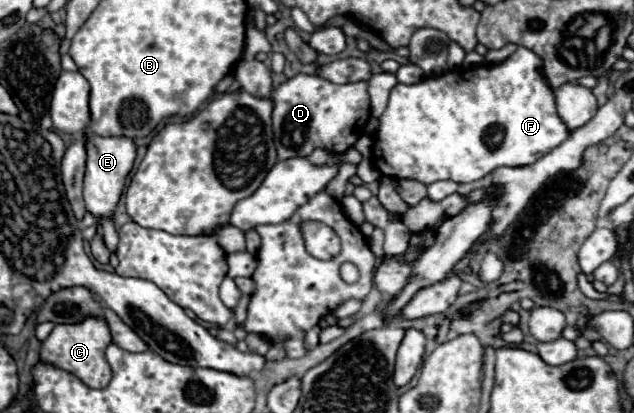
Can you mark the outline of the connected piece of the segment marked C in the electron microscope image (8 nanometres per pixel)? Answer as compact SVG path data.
M85 319L77 325L61 325L51 331L51 335L41 343L39 359L57 369L73 373L91 389L103 389L111 381L111 367L105 359L105 349L111 345L111 333L103 319Z

